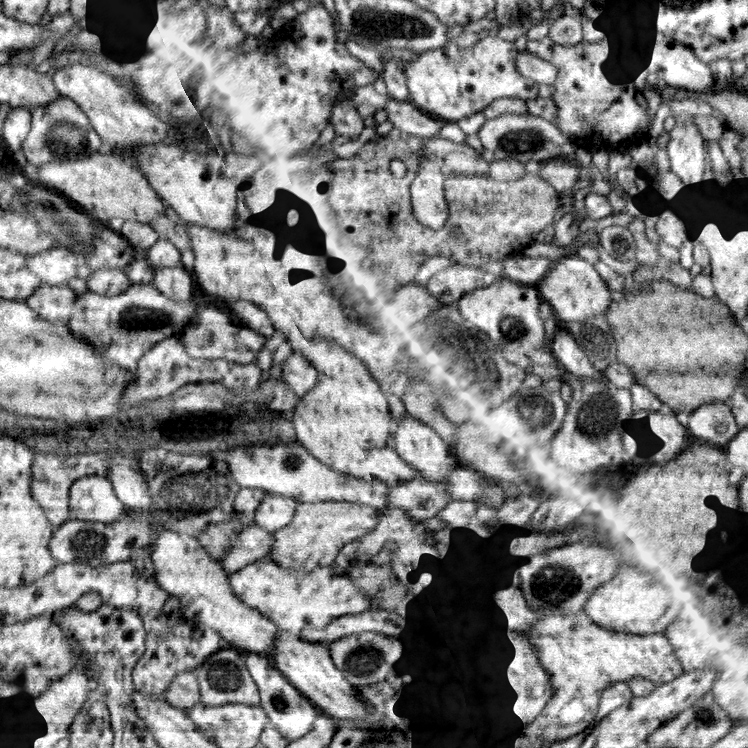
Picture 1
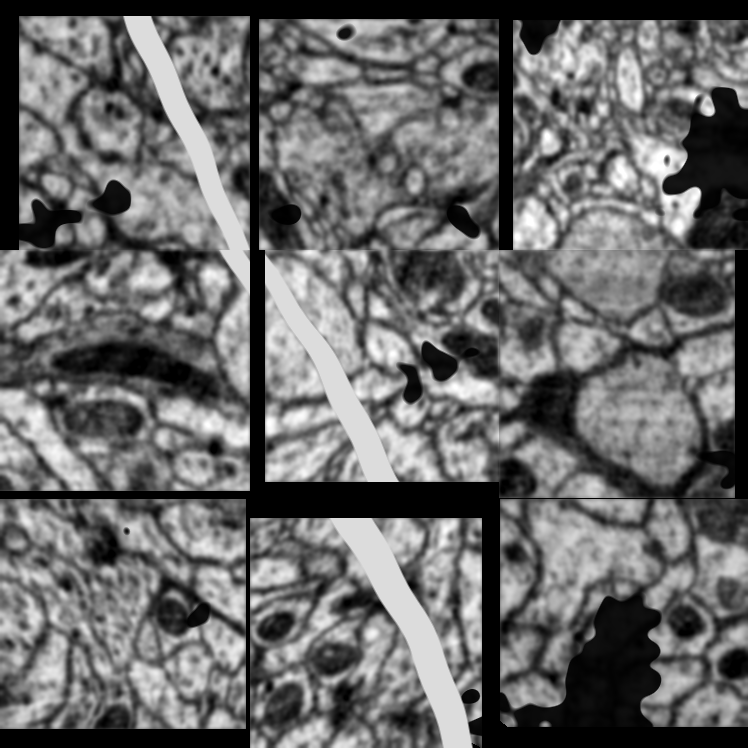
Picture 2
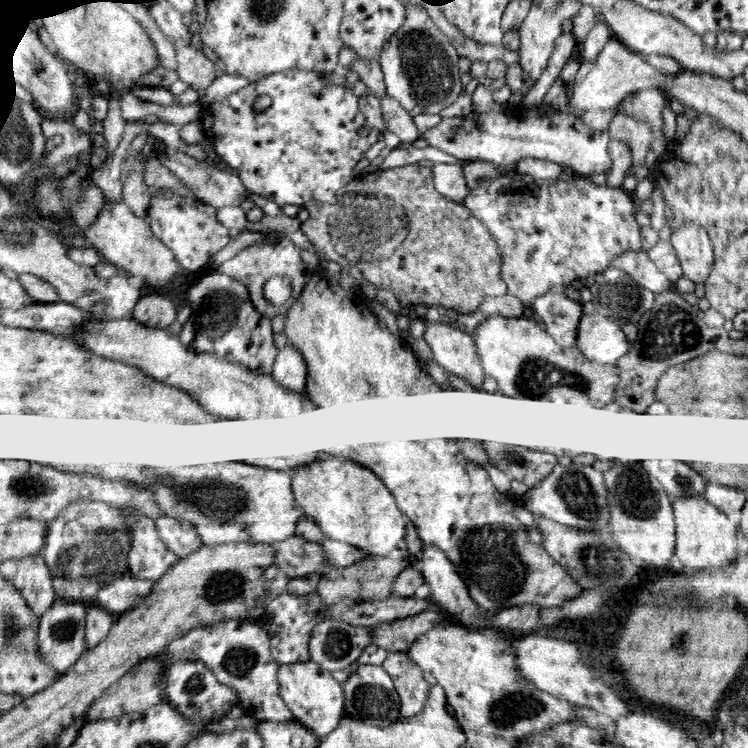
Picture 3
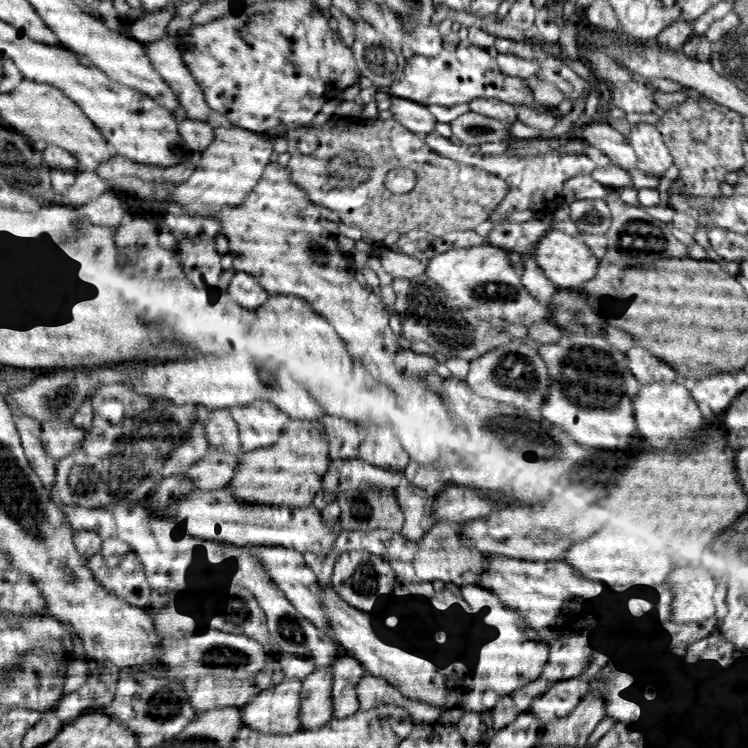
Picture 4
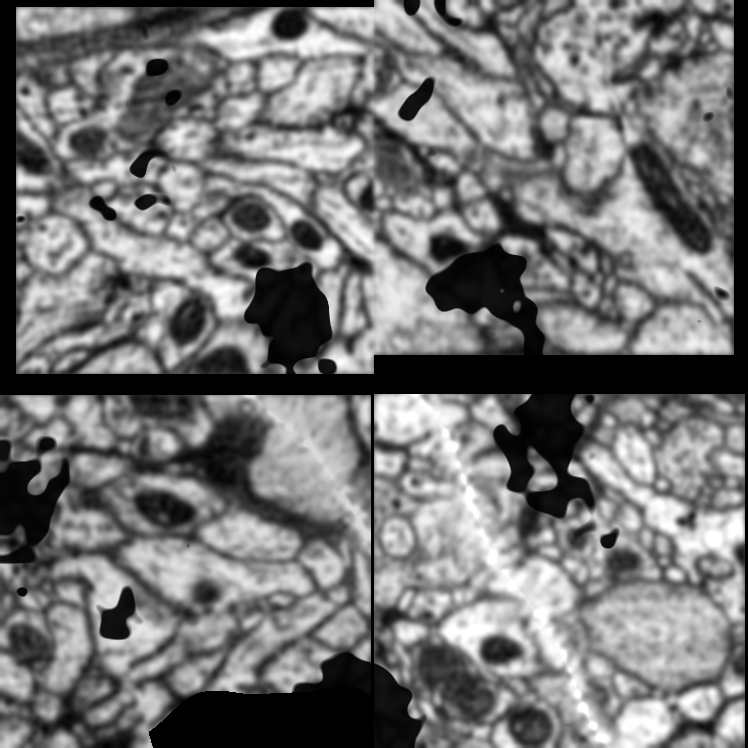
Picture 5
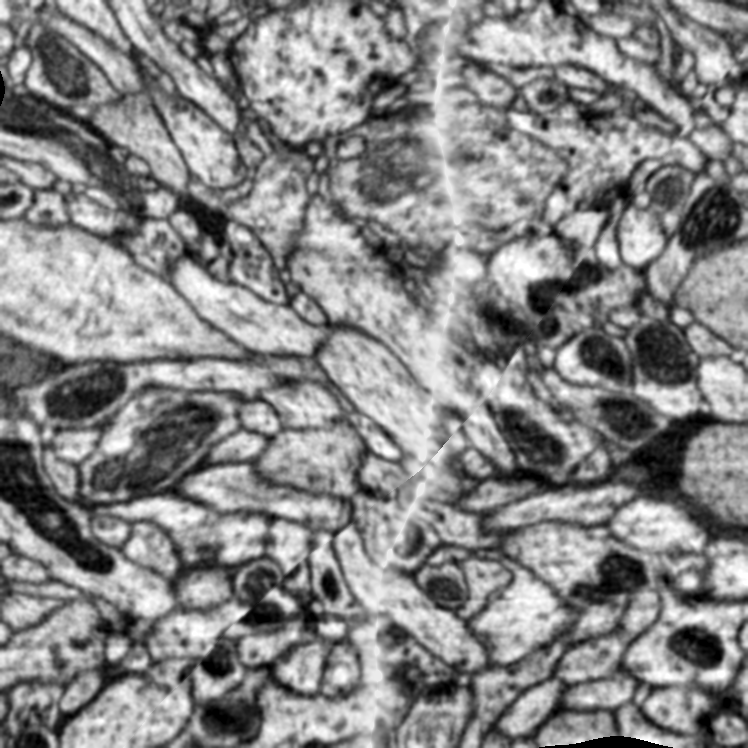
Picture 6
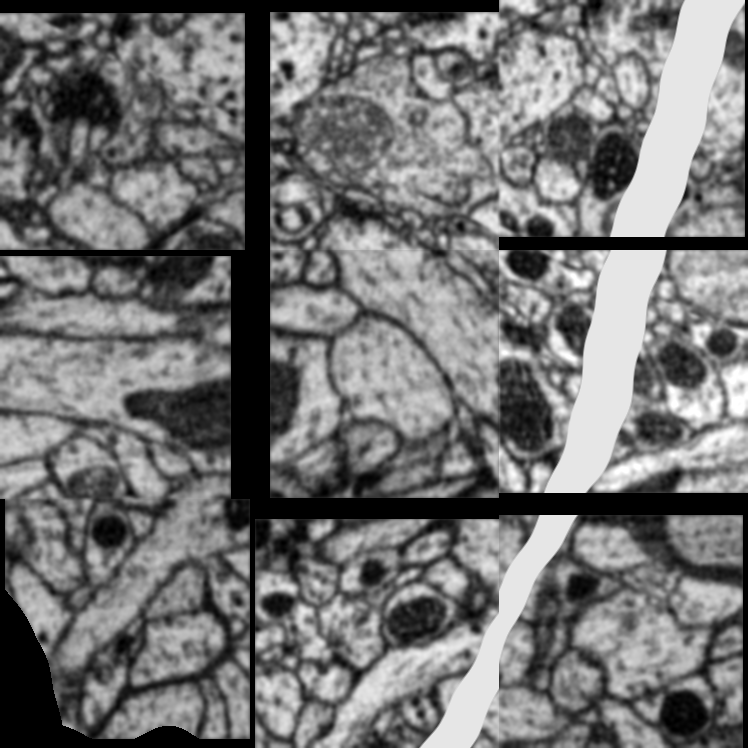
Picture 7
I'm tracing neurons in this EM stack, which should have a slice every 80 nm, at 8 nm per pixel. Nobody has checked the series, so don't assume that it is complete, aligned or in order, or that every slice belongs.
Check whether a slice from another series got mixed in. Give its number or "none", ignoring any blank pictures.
none

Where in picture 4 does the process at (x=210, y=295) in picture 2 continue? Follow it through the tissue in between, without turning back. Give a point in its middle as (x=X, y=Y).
(x=244, y=288)

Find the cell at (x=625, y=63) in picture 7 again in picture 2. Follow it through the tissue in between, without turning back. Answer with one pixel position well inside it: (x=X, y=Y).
(x=629, y=85)

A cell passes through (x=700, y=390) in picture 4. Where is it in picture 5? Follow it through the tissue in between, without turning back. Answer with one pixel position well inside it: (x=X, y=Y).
(x=701, y=702)

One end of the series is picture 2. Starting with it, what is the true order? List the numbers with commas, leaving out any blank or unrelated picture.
2, 1, 5, 4, 6, 3, 7

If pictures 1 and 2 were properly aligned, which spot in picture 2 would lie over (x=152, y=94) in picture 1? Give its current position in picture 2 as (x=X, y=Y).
(x=56, y=39)

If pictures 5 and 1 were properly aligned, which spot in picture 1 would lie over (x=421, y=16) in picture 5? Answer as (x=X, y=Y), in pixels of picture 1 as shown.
(x=127, y=91)

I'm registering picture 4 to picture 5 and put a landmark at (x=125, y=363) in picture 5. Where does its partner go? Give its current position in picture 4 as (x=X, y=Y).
(x=93, y=740)

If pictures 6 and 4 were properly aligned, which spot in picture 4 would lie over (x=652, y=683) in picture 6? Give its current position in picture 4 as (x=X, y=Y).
(x=605, y=718)

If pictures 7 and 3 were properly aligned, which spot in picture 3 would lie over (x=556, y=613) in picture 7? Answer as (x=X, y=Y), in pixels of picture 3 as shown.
(x=486, y=724)

